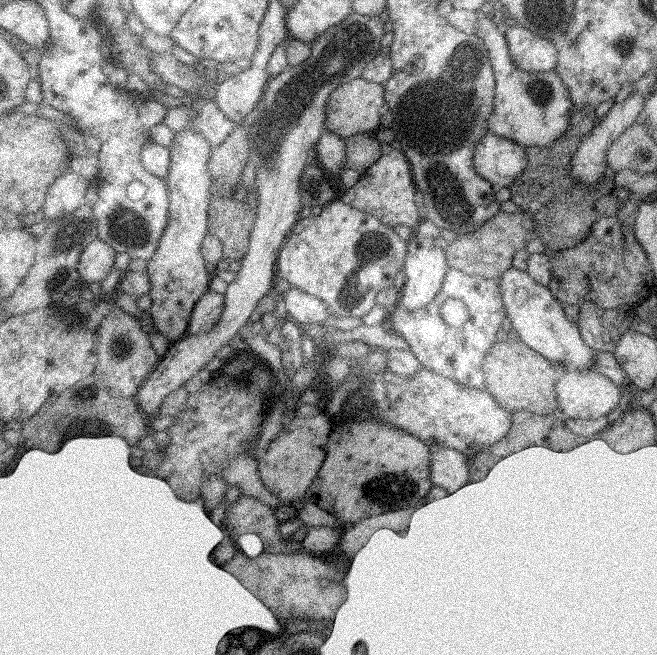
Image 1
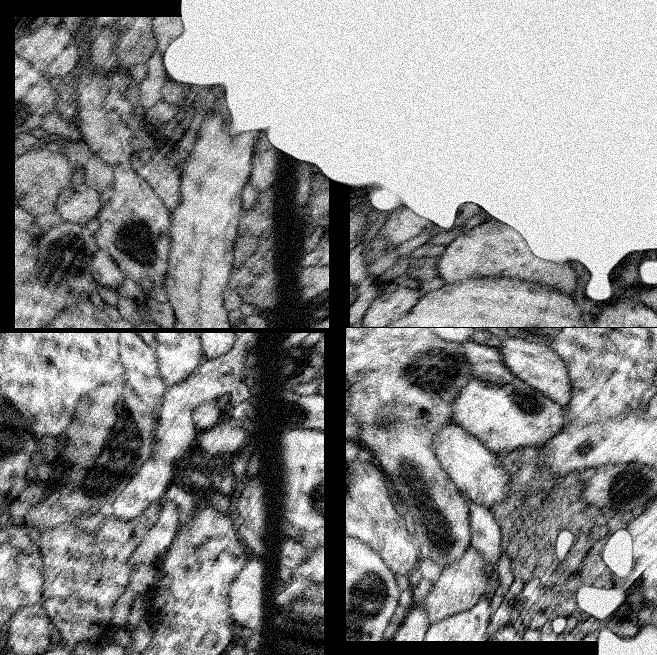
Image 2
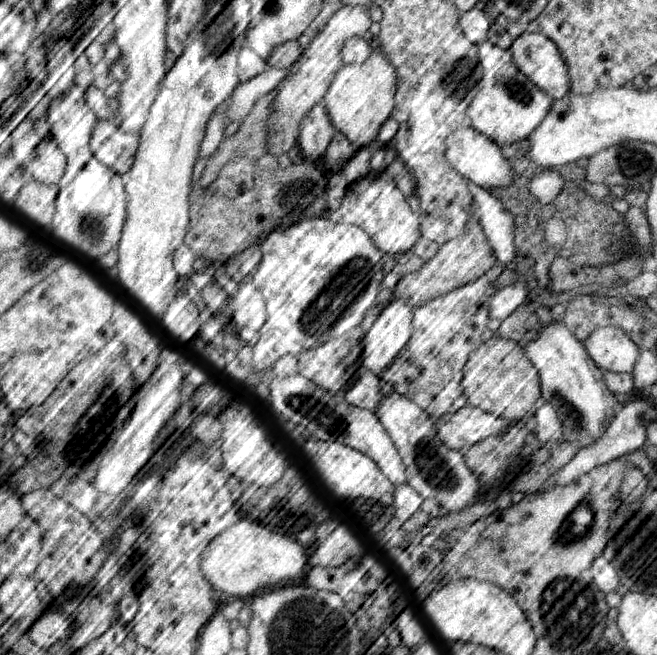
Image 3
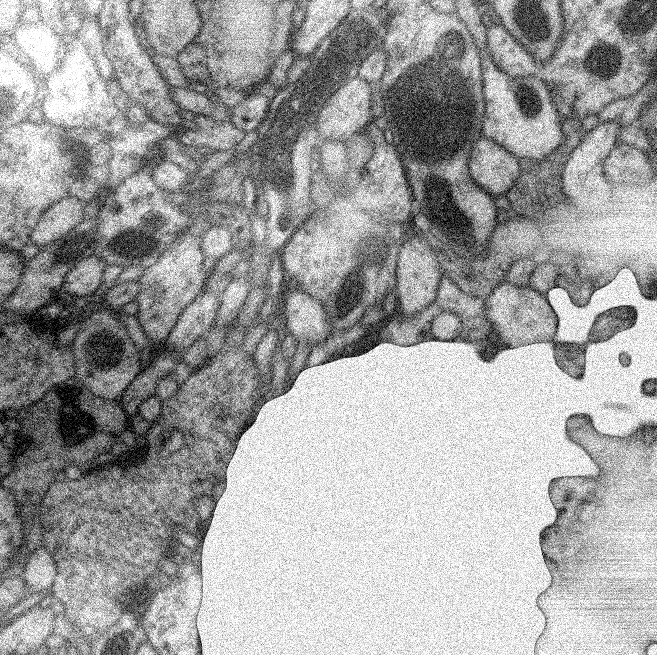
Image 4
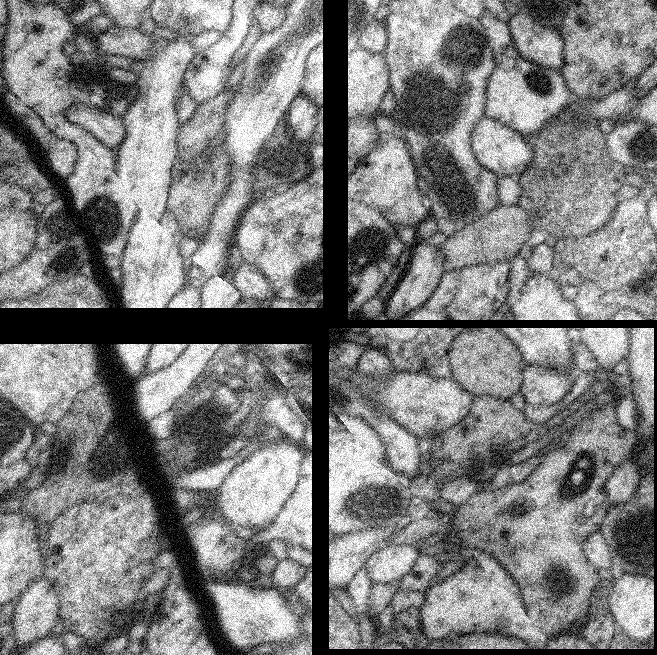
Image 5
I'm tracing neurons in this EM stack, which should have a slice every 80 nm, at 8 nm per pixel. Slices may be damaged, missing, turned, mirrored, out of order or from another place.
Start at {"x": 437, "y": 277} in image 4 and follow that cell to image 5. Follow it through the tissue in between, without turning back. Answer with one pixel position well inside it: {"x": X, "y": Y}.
{"x": 427, "y": 266}

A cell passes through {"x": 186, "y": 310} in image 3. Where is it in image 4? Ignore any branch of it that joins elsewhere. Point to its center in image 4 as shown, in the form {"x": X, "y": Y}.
{"x": 196, "y": 321}

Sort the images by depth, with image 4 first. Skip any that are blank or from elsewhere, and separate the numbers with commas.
4, 1, 5, 2, 3

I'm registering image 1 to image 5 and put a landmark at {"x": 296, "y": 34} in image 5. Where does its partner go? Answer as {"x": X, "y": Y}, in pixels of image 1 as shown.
{"x": 321, "y": 70}

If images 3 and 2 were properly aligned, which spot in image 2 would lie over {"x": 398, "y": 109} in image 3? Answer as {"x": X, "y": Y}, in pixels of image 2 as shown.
{"x": 359, "y": 405}

